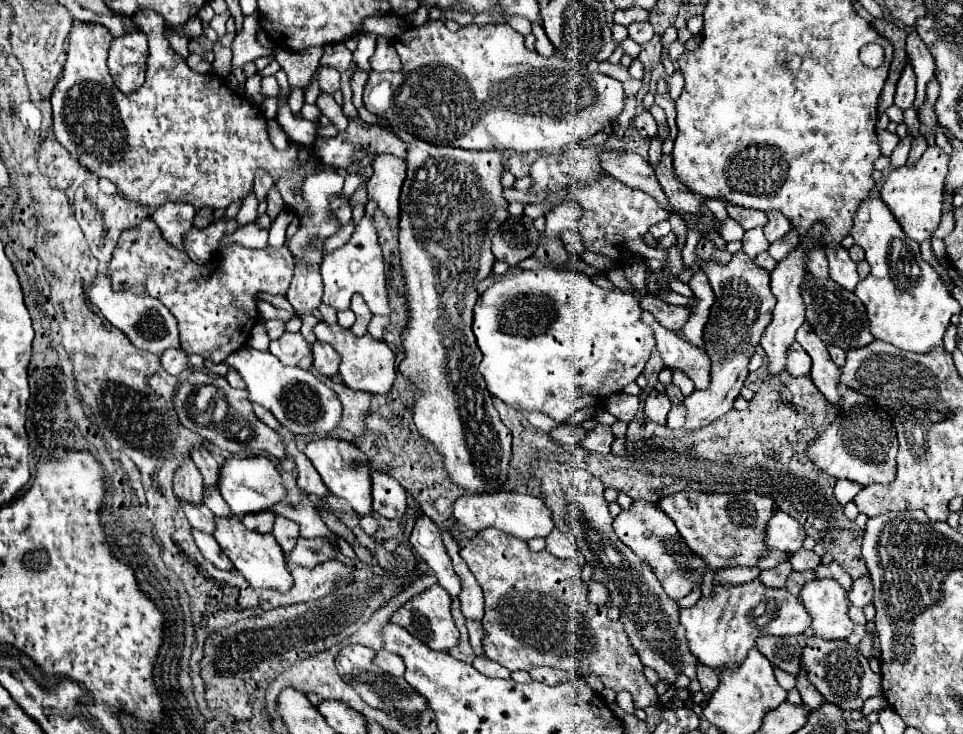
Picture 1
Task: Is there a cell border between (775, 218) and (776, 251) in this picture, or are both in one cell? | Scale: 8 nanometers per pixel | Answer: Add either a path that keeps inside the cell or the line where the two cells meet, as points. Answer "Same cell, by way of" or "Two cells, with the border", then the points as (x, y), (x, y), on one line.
Two cells, with the border (770, 243), (780, 240), (785, 234), (787, 234), (787, 232), (789, 232), (789, 230), (792, 230), (793, 228)

